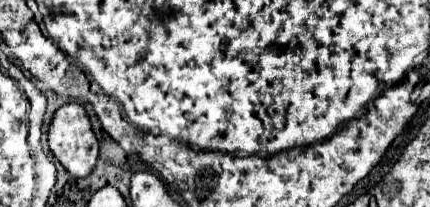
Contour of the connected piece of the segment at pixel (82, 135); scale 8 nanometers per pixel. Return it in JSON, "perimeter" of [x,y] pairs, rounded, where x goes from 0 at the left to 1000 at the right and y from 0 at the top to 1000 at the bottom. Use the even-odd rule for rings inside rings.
{"perimeter":[[[149,502],[144,522],[130,531],[116,618],[112,618],[112,705],[121,744],[144,783],[144,802],[177,860],[205,850],[228,773],[228,676],[214,638],[209,580],[200,560],[200,531],[191,502]]]}

